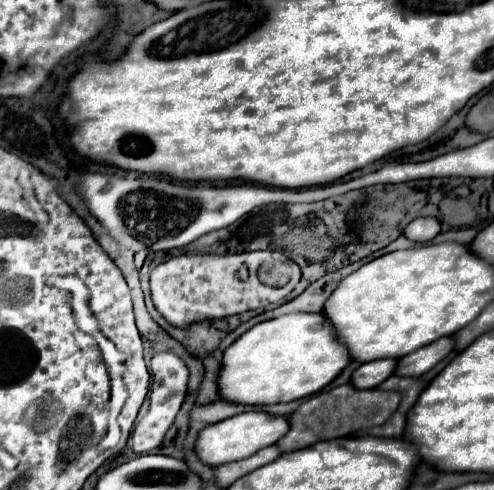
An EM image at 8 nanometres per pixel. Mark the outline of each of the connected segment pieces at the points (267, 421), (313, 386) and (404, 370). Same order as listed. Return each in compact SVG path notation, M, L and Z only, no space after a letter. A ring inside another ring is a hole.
M262 410L242 412L218 424L206 426L196 440L196 454L200 456L202 462L212 464L212 466L236 462L236 460L256 454L260 448L276 444L276 440L280 440L280 436L284 436L286 430L288 430L288 416L276 416L276 414L268 414Z
M292 312L260 322L224 352L218 376L220 396L240 404L278 404L312 396L352 362L322 312Z
M444 336L444 340L434 340L432 344L418 348L412 356L404 356L400 360L396 374L400 376L422 376L430 368L434 368L440 360L444 360L454 348L454 336Z

